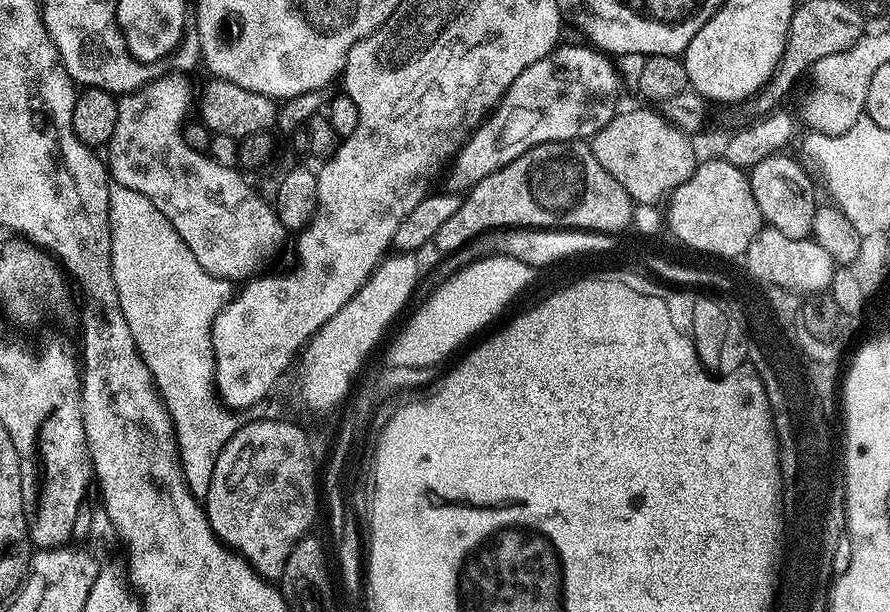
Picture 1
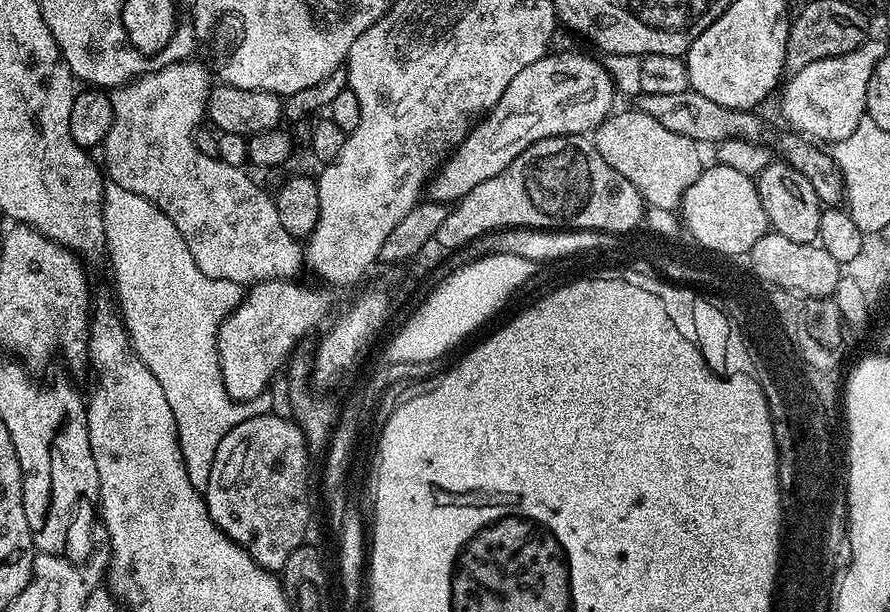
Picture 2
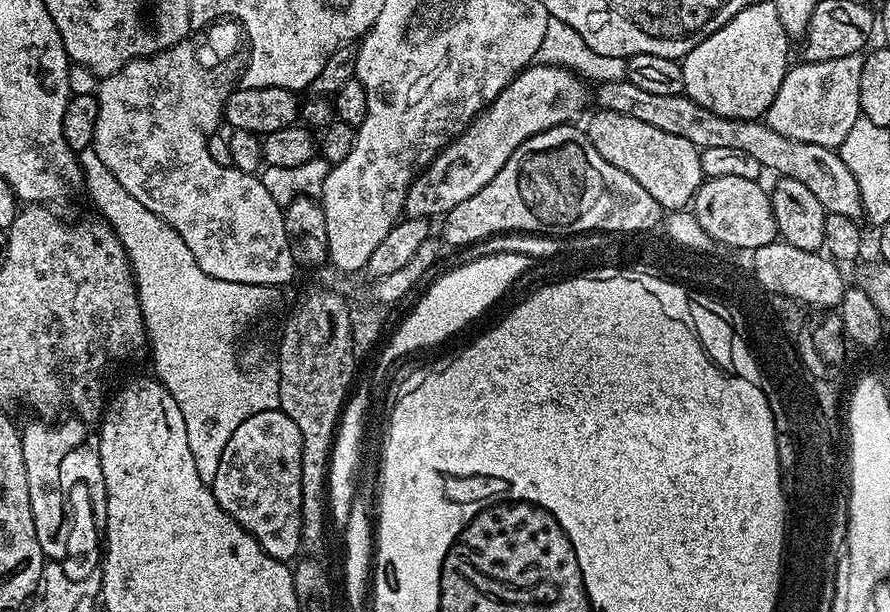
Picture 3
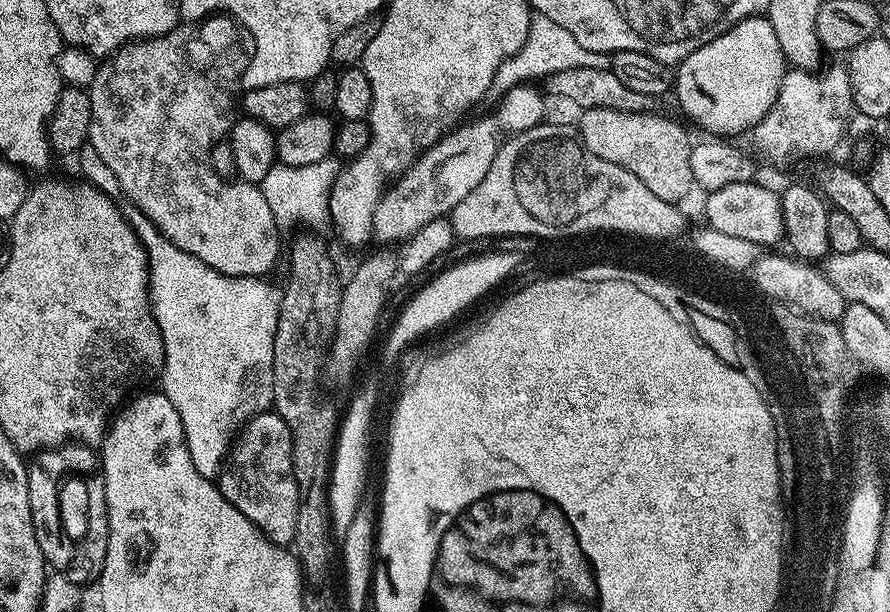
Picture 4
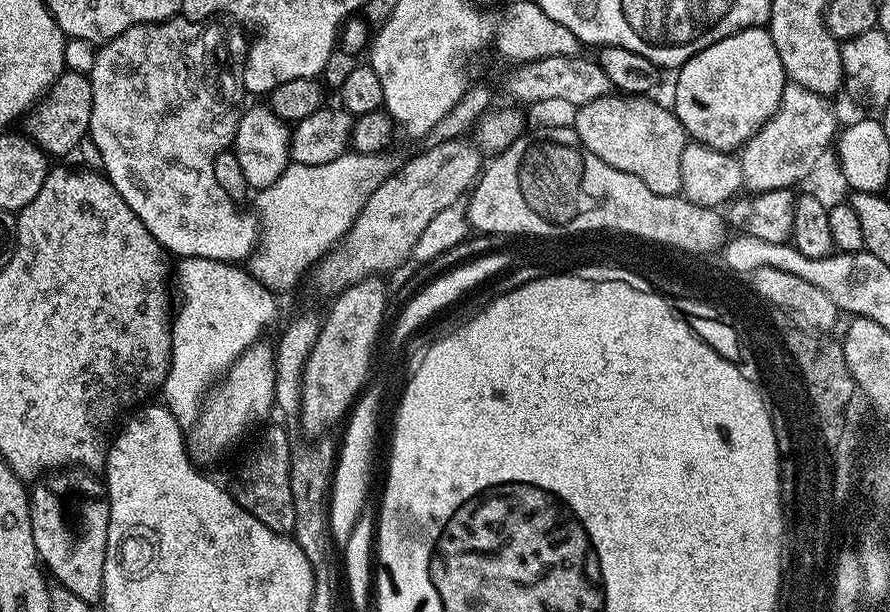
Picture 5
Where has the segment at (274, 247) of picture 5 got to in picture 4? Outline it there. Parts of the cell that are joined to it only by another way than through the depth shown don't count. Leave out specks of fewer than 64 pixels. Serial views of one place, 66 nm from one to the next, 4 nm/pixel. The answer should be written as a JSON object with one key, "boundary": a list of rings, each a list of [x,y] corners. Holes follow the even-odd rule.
{"boundary":[[[329,158],[314,162],[310,166],[286,166],[277,163],[268,171],[258,187],[270,205],[270,214],[274,214],[281,229],[295,229],[296,223],[300,223],[300,226],[320,226],[316,224],[322,223],[323,220],[325,223],[329,219],[328,195],[341,167],[339,159]]]}

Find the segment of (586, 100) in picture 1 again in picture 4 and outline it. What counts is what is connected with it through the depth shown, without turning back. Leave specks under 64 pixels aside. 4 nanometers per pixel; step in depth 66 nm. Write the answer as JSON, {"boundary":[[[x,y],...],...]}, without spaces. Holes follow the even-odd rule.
{"boundary":[[[525,82],[504,95],[491,112],[492,116],[469,119],[453,128],[437,144],[427,148],[385,191],[372,219],[373,237],[384,243],[381,245],[392,246],[395,240],[407,242],[430,221],[447,217],[486,178],[486,170],[490,170],[490,162],[494,162],[506,137],[530,130],[545,119],[544,96],[536,86]]]}

